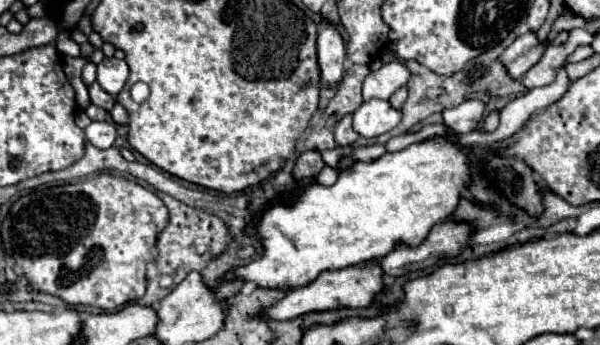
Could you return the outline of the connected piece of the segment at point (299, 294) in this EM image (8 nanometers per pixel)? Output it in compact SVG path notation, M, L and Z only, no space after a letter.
M377 260L363 262L357 266L349 266L343 270L325 270L321 272L311 284L293 288L289 294L285 294L279 302L273 306L261 310L261 316L267 320L291 320L307 312L319 312L319 310L335 310L335 308L361 308L369 306L373 302L373 296L383 290L383 274L381 266L377 266Z

